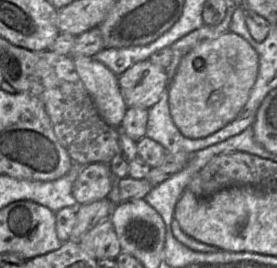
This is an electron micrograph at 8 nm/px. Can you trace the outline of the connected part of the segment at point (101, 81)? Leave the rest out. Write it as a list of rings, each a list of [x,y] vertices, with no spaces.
[[[74,56],[73,62],[99,115],[108,125],[120,127],[128,107],[121,94],[118,76],[90,56]]]

